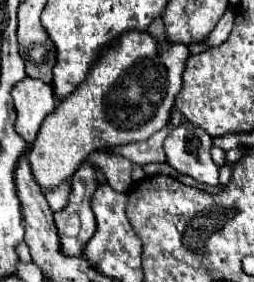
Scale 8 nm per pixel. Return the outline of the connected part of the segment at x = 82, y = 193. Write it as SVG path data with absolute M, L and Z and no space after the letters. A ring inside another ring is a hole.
M82 163L70 179L72 189L66 209L54 213L62 251L70 257L81 256L86 241L90 239L90 233L94 233L96 221L90 209L90 197L102 181L106 179L100 171L96 171L88 163Z

